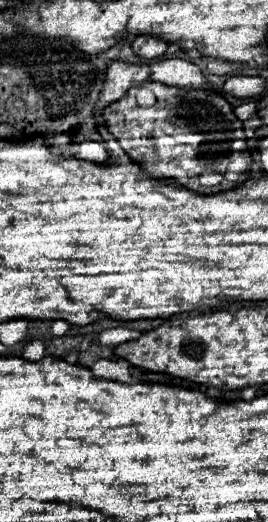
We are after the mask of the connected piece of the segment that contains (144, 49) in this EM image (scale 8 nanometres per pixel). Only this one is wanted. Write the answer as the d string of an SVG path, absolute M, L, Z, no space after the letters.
M138 36L138 38L134 40L132 48L134 48L134 52L136 52L138 56L142 56L142 58L158 58L158 56L162 56L162 54L166 52L168 42L158 40L158 38L154 38L154 36Z

